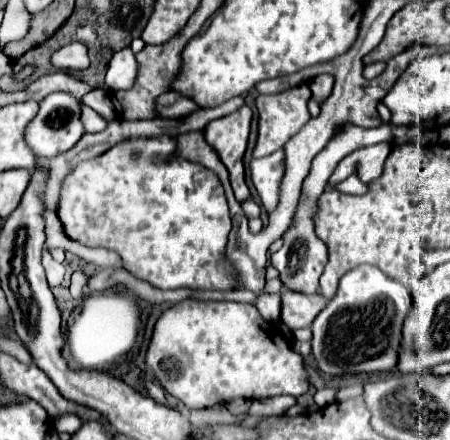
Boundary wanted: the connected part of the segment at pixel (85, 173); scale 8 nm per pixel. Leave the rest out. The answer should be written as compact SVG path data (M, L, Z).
M161 136L161 138L137 138L137 140L125 140L119 142L117 146L113 146L111 150L107 150L105 154L93 158L93 160L85 160L79 162L61 182L61 190L59 190L59 208L57 208L57 216L63 224L63 232L69 240L79 242L83 246L91 246L91 248L107 248L107 250L115 250L125 264L125 270L129 270L131 274L135 274L141 280L147 280L149 284L161 288L161 290L177 290L177 288L191 288L191 290L237 290L239 284L239 276L237 276L237 268L227 260L225 256L225 248L227 248L227 240L229 240L229 232L231 232L231 218L229 218L229 208L227 208L227 198L223 192L223 186L217 178L215 172L211 172L209 168L201 166L201 164L191 164L185 160L177 160L173 158L175 152L175 140Z

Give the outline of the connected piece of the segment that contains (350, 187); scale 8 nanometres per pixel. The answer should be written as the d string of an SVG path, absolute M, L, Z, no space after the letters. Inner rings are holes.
M347 178L345 182L335 184L335 190L343 190L349 194L363 194L365 188L367 188L367 184L363 184L359 178Z

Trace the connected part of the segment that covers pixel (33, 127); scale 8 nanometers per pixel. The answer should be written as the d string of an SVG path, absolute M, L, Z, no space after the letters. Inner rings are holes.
M51 94L49 98L45 98L45 102L41 102L37 116L25 128L25 144L33 150L35 156L53 158L61 152L67 152L79 142L79 138L83 136L83 126L79 120L81 116L79 106L81 106L81 100L69 94Z

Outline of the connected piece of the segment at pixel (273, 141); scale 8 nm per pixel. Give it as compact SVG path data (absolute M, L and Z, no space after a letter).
M301 84L295 88L289 88L285 92L279 94L269 94L269 96L257 96L257 110L259 110L259 138L257 138L257 146L253 150L255 158L273 154L275 150L283 148L283 144L301 130L301 126L305 126L305 122L309 122L309 112L307 112L307 102L311 98L311 90Z

